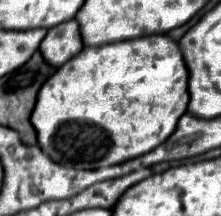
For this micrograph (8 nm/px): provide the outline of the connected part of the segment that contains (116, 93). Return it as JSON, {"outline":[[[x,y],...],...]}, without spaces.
{"outline":[[[151,34],[95,48],[85,46],[41,86],[35,110],[31,114],[31,124],[37,130],[39,146],[57,164],[85,170],[121,164],[151,152],[175,132],[175,126],[187,112],[189,104],[187,80],[189,72],[183,52],[179,42],[175,42],[169,34]]]}

